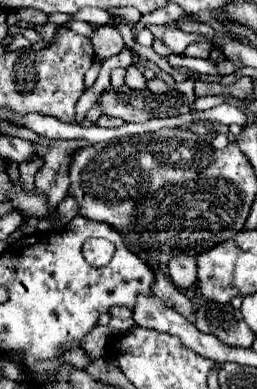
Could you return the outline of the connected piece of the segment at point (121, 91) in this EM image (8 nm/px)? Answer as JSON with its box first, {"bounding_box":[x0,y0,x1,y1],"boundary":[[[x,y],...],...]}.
{"bounding_box":[95,86,189,122],"boundary":[[[109,86],[95,100],[95,106],[107,114],[121,118],[125,122],[147,122],[149,118],[165,118],[165,116],[181,116],[187,114],[189,100],[181,92],[171,92],[167,96],[155,96],[149,90],[139,92],[127,86],[113,88]]]}

